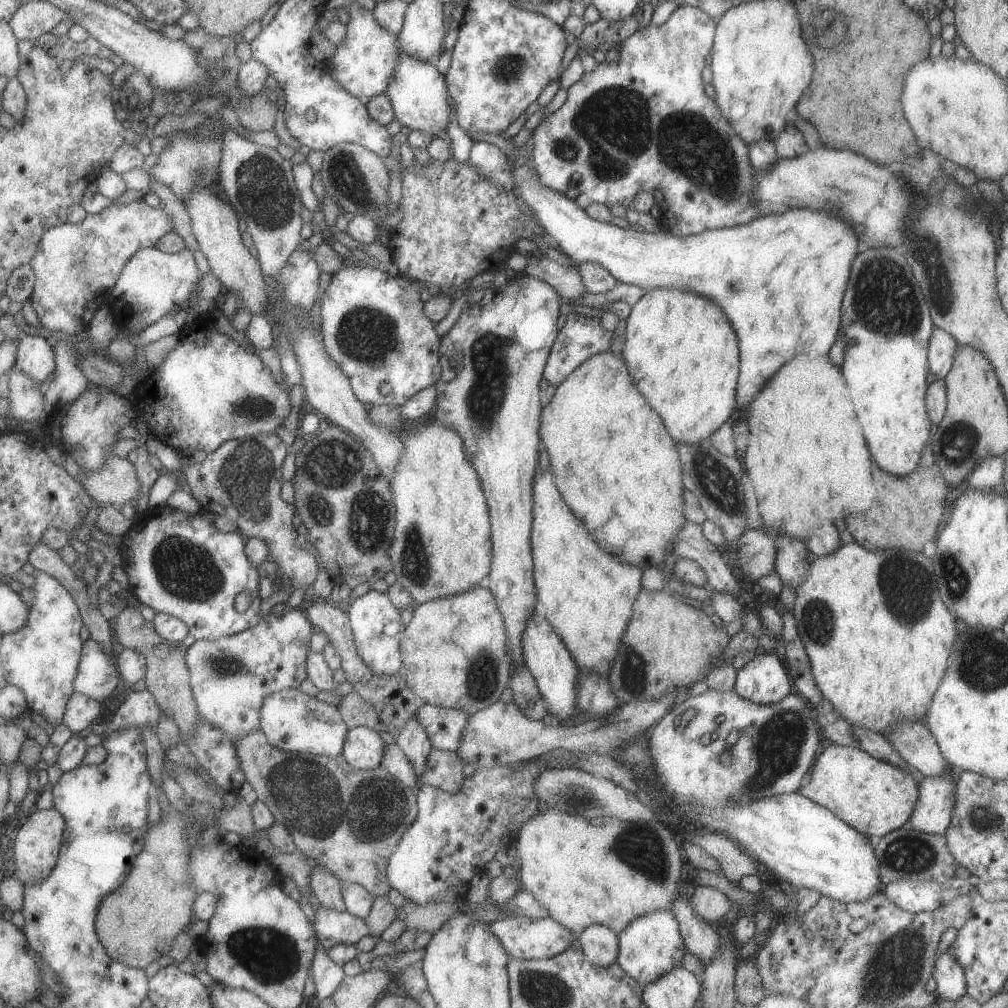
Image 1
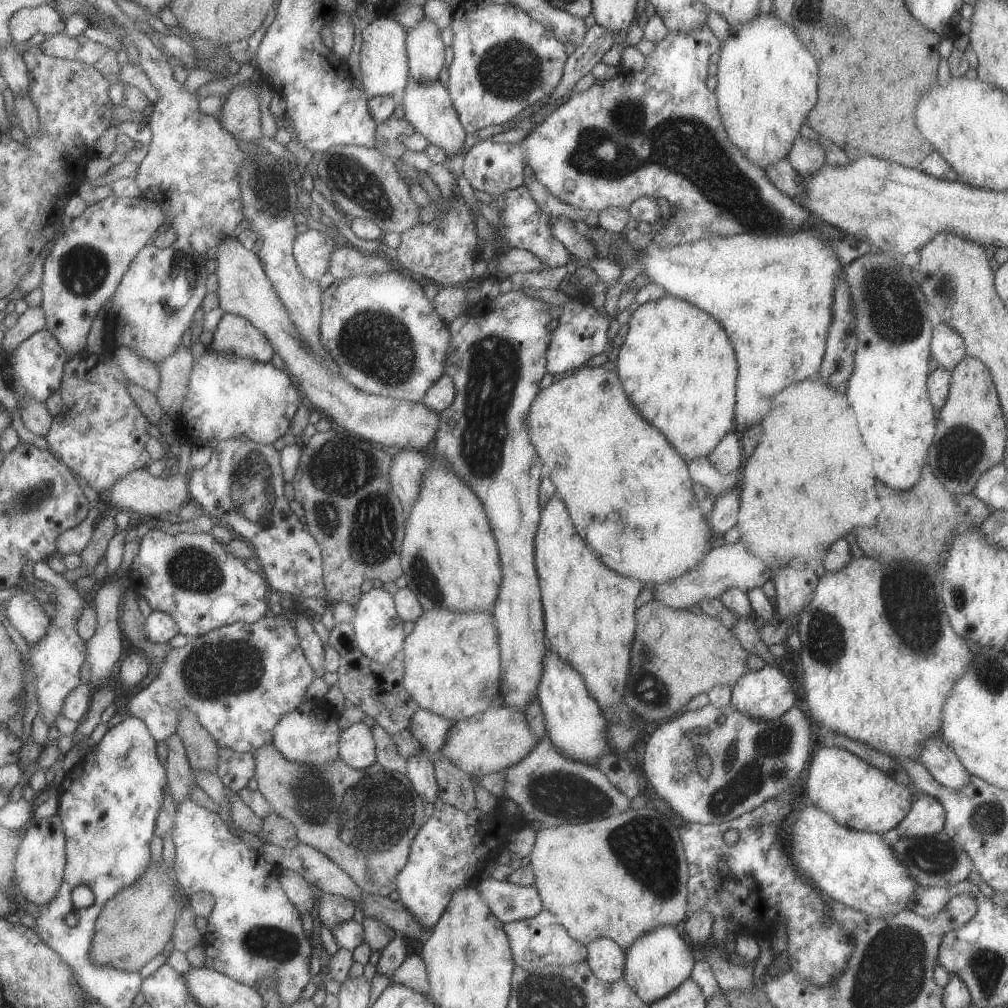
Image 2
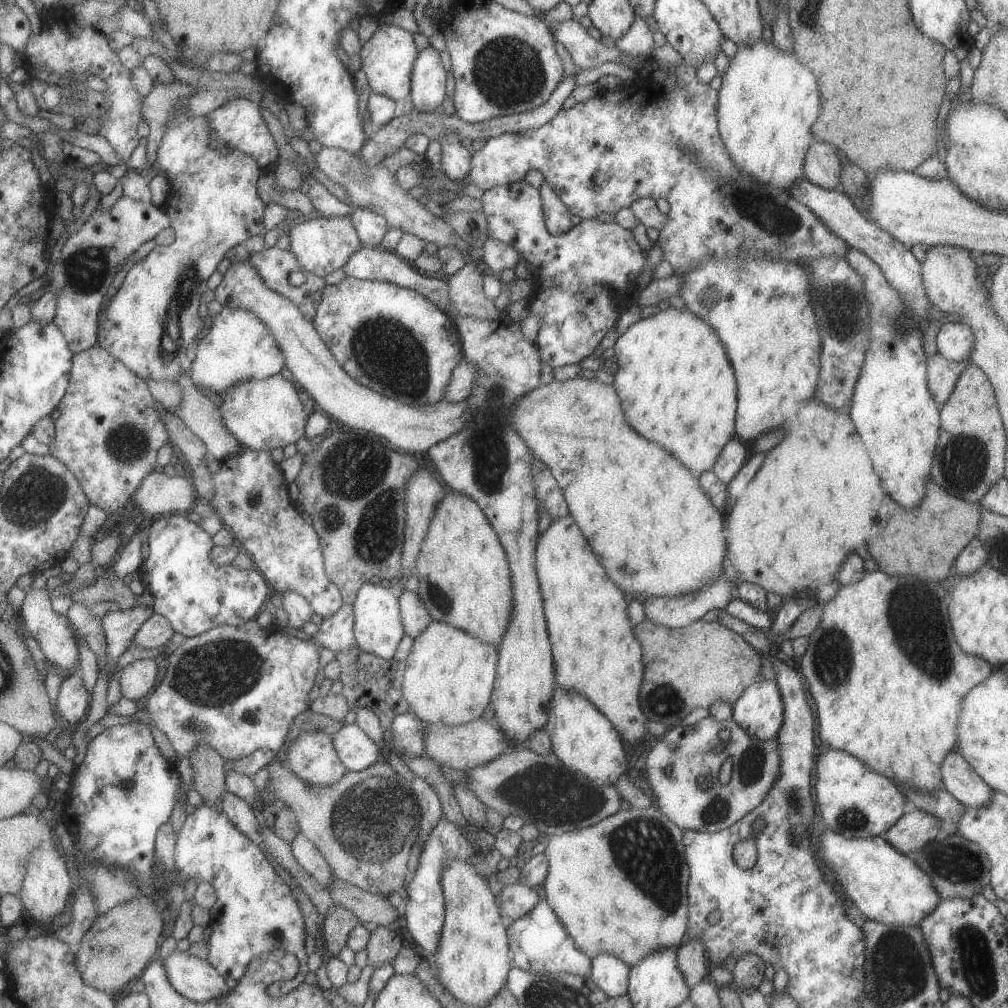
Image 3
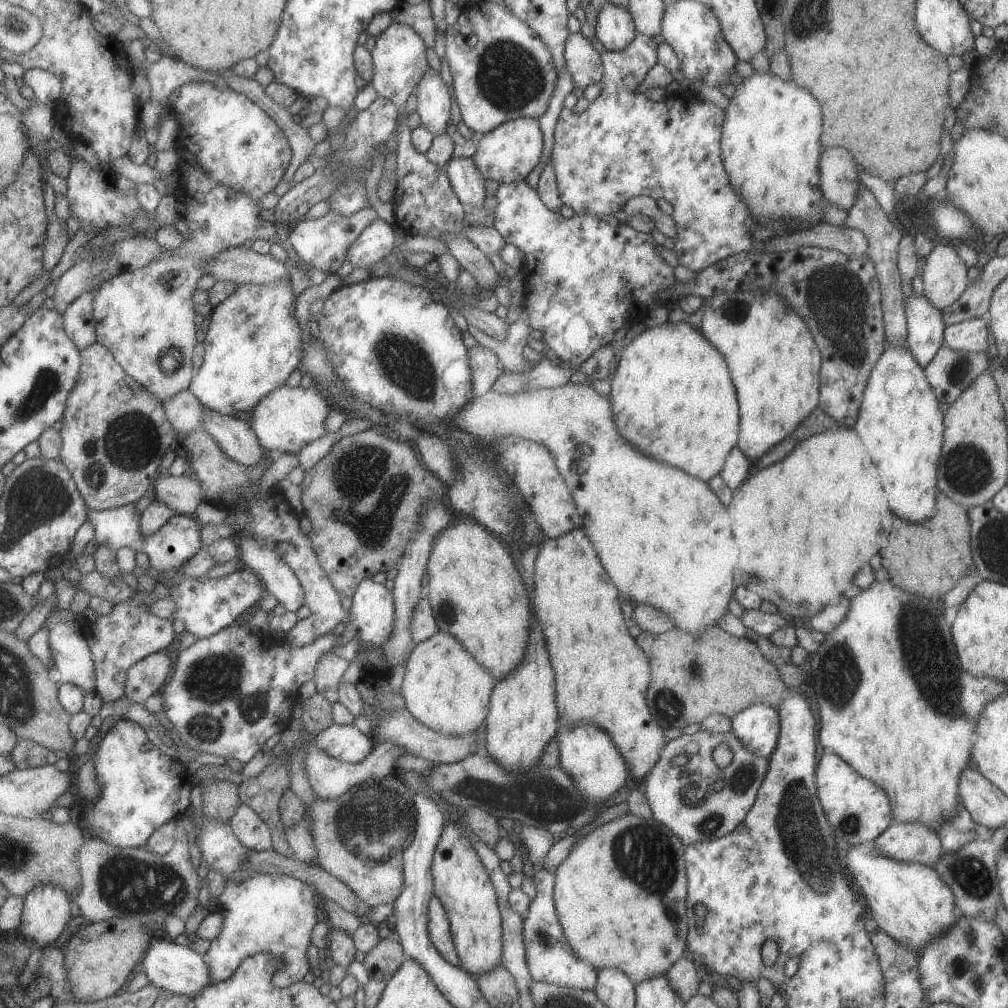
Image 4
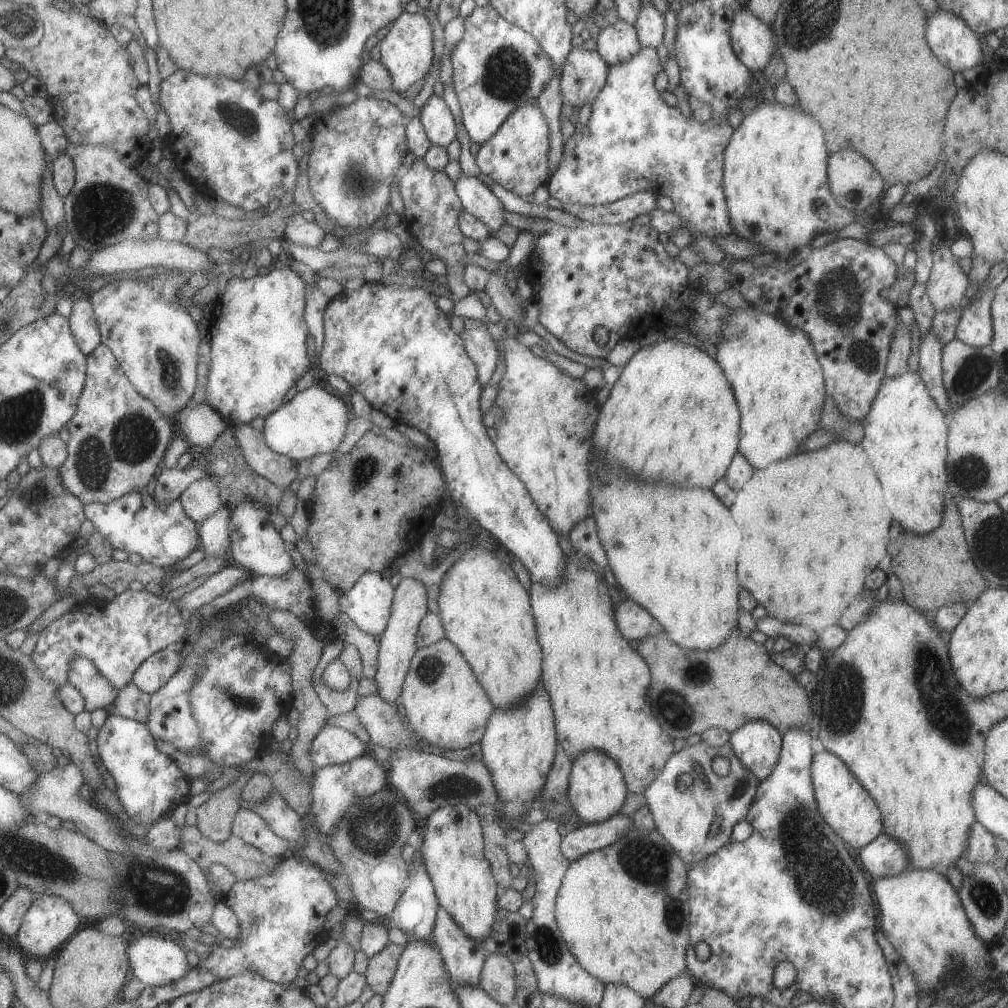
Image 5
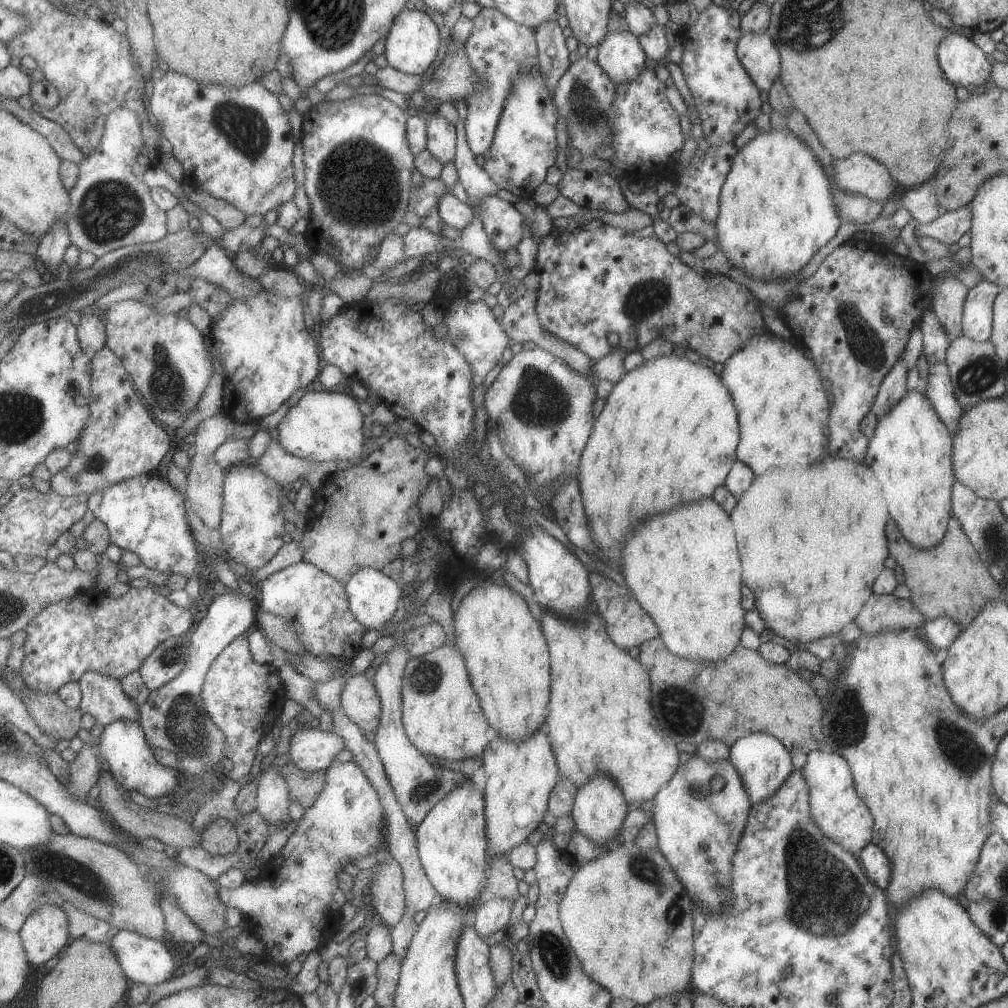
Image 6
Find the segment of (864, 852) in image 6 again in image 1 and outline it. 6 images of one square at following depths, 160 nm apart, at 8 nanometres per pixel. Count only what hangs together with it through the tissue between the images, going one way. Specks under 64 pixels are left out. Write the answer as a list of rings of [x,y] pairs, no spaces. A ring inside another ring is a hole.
[[[955,773],[953,776],[946,775],[945,777],[925,777],[918,784],[918,795],[915,801],[913,810],[908,818],[910,827],[913,830],[922,833],[933,833],[943,835],[949,819],[951,818],[952,808],[954,805],[954,782]]]

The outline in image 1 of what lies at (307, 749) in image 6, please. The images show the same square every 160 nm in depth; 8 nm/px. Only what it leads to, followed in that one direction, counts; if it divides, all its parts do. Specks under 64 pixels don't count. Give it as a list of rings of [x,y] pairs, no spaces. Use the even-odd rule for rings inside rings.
[[[364,726],[346,731],[341,755],[349,766],[357,770],[369,770],[381,765],[384,742],[373,729]]]

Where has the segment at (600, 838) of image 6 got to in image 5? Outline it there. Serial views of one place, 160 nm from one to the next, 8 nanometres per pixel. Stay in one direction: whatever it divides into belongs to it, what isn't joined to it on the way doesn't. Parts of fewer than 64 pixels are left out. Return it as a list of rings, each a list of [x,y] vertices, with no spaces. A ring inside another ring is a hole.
[[[587,750],[579,754],[577,758],[571,758],[571,768],[569,768],[569,781],[566,795],[569,798],[571,808],[582,824],[594,824],[604,822],[618,814],[623,806],[627,788],[623,774],[613,758],[609,758],[603,752]]]

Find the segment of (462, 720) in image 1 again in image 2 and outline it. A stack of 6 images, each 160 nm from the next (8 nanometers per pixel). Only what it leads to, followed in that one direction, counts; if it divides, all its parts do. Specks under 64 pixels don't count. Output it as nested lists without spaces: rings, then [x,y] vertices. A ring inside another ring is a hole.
[[[417,709],[408,718],[408,729],[429,755],[440,750],[453,723],[425,709]]]

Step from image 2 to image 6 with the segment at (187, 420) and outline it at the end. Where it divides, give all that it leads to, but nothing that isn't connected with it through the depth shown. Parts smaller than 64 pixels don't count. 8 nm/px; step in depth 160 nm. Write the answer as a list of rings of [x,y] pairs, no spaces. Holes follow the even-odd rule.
[[[307,392],[297,404],[289,408],[287,414],[277,425],[277,442],[287,454],[309,460],[309,462],[332,461],[338,465],[355,465],[365,454],[365,436],[363,436],[363,414],[359,412],[357,402],[341,392]]]

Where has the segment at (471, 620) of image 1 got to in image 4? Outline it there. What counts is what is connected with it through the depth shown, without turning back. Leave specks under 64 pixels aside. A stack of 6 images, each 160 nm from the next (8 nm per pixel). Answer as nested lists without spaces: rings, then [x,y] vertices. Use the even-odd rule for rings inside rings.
[[[438,631],[428,640],[415,644],[406,662],[399,694],[403,698],[404,708],[422,726],[447,737],[459,737],[473,734],[483,724],[487,717],[488,701],[496,682],[488,671],[479,667],[453,636]]]

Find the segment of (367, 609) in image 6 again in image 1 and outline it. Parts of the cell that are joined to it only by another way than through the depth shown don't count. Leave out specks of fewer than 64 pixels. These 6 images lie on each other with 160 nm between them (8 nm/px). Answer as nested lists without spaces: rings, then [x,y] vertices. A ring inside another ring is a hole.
[[[371,589],[360,597],[350,600],[346,613],[357,654],[364,665],[378,675],[389,676],[399,673],[401,657],[398,646],[406,626],[401,623],[400,612],[393,606],[386,593]]]

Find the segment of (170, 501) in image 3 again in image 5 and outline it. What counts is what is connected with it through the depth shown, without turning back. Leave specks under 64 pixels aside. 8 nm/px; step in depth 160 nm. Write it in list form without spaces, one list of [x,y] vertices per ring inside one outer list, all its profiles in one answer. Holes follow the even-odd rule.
[[[211,475],[195,480],[177,498],[185,515],[196,524],[203,522],[215,510],[225,507],[219,499],[220,492],[217,490],[216,480]]]

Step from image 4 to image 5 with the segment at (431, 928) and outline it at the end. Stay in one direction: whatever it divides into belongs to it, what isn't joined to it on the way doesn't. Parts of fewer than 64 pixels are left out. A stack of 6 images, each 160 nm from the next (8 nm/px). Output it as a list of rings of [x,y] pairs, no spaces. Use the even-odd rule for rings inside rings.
[[[440,907],[435,914],[432,942],[439,950],[451,984],[473,988],[479,985],[479,974],[487,955],[483,942],[465,936],[453,918]]]

